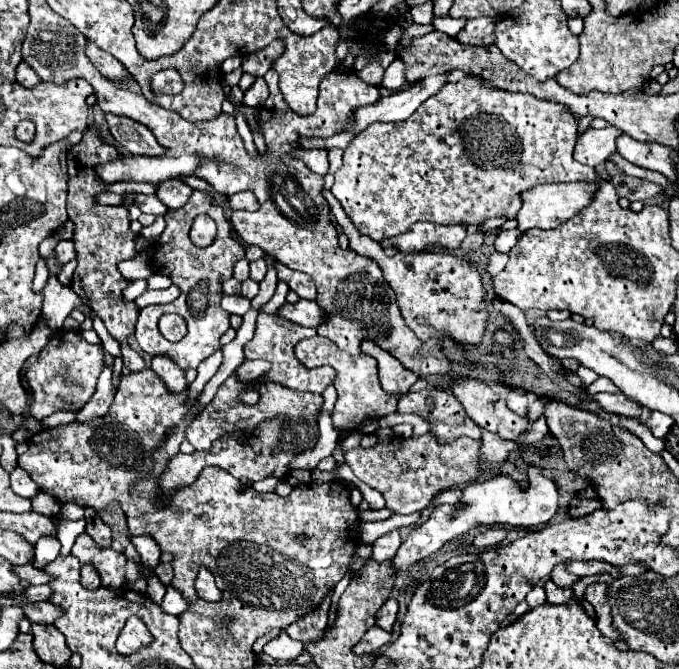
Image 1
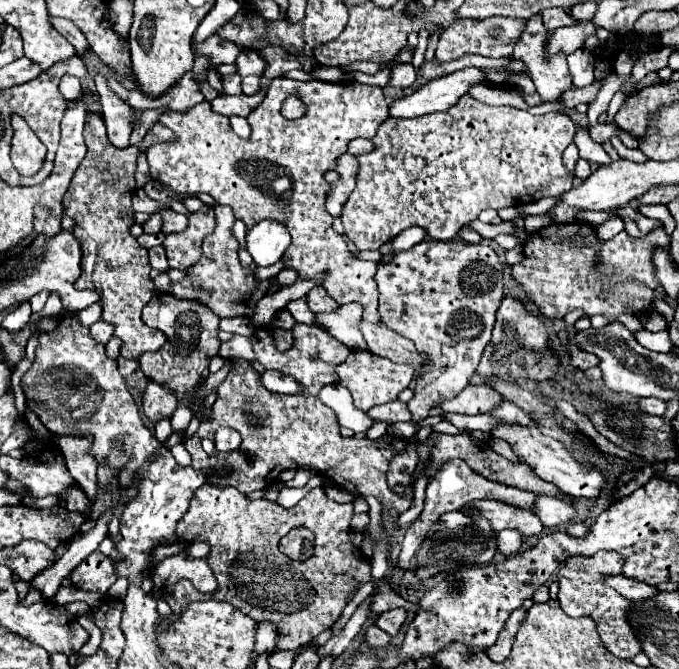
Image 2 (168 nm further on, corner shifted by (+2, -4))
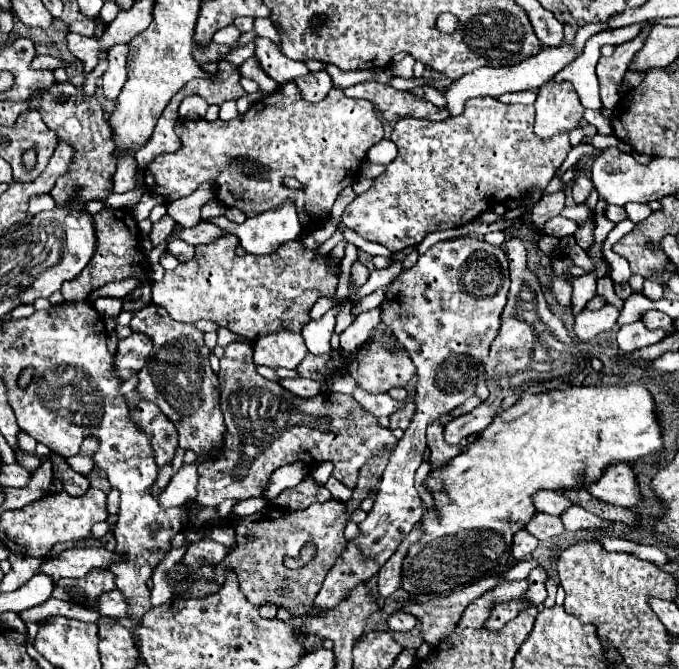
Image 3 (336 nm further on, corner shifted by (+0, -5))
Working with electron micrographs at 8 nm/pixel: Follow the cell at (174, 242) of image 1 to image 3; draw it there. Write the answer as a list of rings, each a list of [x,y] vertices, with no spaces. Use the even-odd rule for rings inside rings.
[[[144,306],[132,320],[132,332],[146,334],[152,340],[148,364],[138,372],[136,392],[142,400],[154,402],[160,412],[176,426],[180,448],[196,452],[196,464],[216,458],[224,448],[226,424],[220,412],[220,382],[210,368],[204,334],[192,324],[180,324],[168,318],[160,306]]]

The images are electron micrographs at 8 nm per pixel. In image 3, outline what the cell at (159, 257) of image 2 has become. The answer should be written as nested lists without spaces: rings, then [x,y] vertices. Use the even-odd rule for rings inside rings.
[[[174,238],[174,240],[170,242],[168,252],[170,252],[172,256],[176,256],[180,262],[186,262],[186,260],[192,260],[192,258],[194,258],[194,246],[188,244],[188,242],[184,242],[184,240],[180,240],[180,238]]]

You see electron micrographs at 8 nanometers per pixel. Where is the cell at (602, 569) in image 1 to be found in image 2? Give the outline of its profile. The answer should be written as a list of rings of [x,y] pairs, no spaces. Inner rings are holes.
[[[610,575],[604,579],[606,585],[610,585],[612,589],[616,589],[620,595],[624,595],[630,601],[642,601],[642,599],[650,599],[656,593],[656,587],[650,587],[644,581],[636,581],[636,579],[628,579],[622,575]]]

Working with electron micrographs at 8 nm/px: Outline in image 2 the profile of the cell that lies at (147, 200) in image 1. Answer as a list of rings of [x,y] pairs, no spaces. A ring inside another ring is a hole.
[[[160,209],[154,215],[162,217],[162,233],[180,233],[186,229],[188,225],[188,217],[182,213],[176,213],[172,209]]]

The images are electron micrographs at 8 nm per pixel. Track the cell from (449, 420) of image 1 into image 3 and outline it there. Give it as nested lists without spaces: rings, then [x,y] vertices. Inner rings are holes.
[[[356,388],[352,396],[354,396],[354,400],[360,402],[366,410],[370,410],[376,418],[380,418],[380,416],[390,416],[390,414],[394,414],[398,408],[404,406],[404,402],[398,402],[398,400],[390,398],[388,394],[380,394],[380,396],[378,396],[378,394],[368,394],[368,392],[360,390],[360,388]]]

